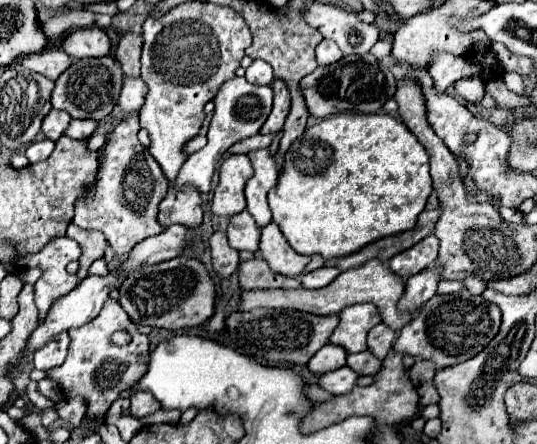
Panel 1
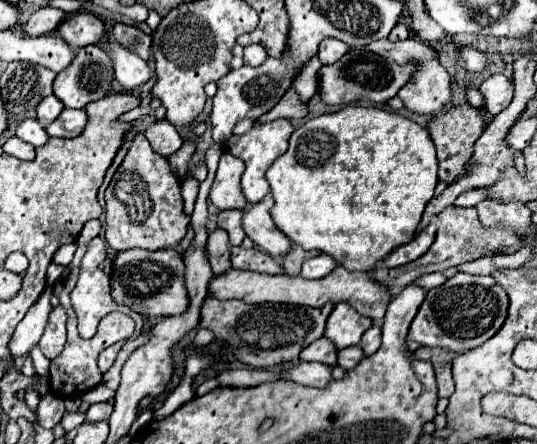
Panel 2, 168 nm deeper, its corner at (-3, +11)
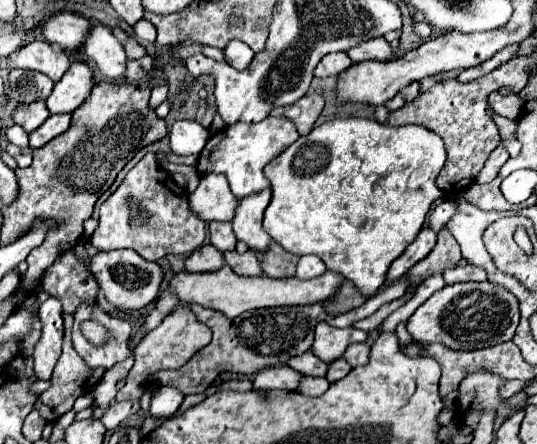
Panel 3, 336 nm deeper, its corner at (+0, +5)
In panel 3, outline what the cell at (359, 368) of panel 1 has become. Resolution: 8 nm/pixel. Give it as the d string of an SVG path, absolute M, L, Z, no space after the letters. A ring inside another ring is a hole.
M339 358L339 360L335 360L335 362L329 364L329 370L327 370L327 376L325 376L325 378L327 378L329 382L337 382L339 378L347 376L349 370L351 370L351 366L349 366L343 358Z

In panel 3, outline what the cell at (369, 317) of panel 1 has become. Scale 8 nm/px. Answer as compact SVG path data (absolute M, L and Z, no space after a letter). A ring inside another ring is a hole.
M325 322L317 324L315 328L315 340L311 350L319 354L319 358L327 364L341 358L345 348L353 342L363 342L367 338L367 332L357 328L333 328Z

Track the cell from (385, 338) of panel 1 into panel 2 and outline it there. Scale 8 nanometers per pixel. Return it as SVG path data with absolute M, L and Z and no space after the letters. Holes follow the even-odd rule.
M372 324L372 326L366 330L366 334L362 336L360 348L364 350L366 356L370 356L370 354L374 354L374 352L380 348L380 344L382 344L382 328L380 328L378 324Z

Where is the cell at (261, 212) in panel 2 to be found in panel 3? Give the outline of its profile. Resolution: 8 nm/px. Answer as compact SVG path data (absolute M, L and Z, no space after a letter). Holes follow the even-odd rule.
M271 188L251 194L249 198L241 198L235 210L235 218L231 220L237 240L245 242L249 248L257 252L265 252L271 242L271 236L261 226L263 212L269 206L269 200L271 200Z

